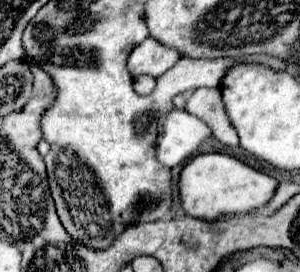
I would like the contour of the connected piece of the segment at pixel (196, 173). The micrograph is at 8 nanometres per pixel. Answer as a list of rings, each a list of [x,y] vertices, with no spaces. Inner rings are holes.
[[[198,154],[188,160],[180,172],[180,200],[182,208],[192,218],[218,220],[226,214],[244,214],[266,206],[278,186],[278,180],[228,156],[228,154]]]

